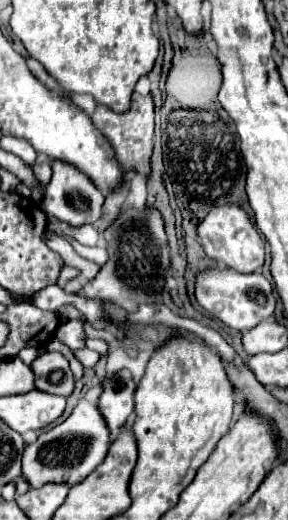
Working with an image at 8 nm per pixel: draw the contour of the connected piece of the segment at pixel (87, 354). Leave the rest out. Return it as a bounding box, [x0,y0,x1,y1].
[73,348,100,368]

